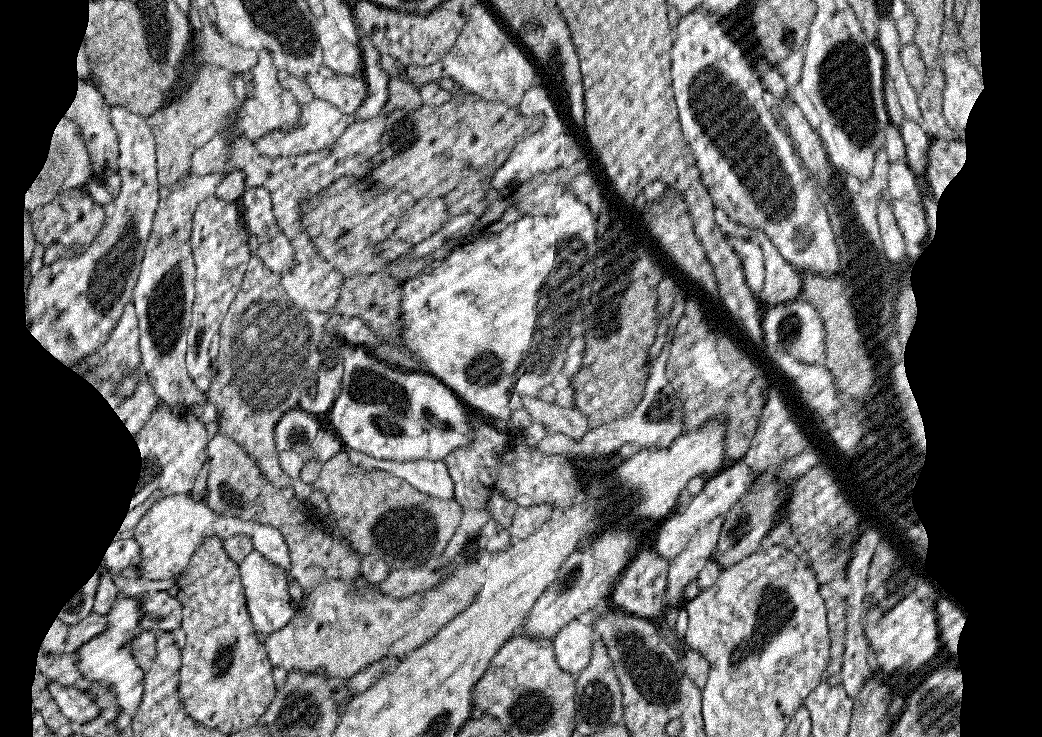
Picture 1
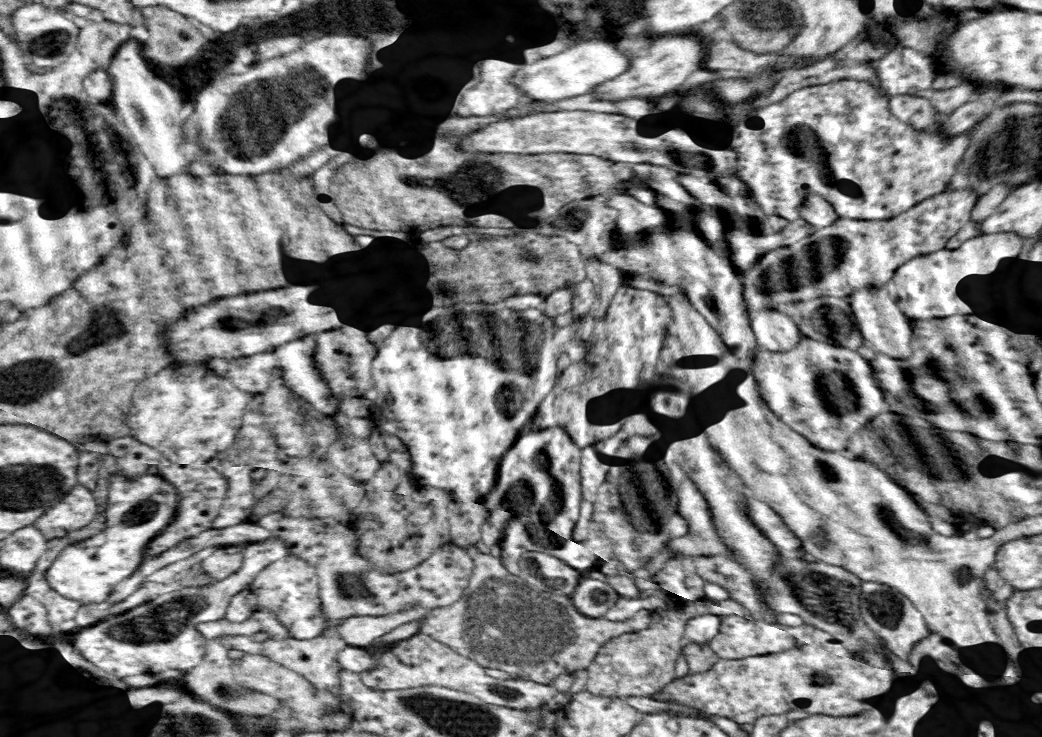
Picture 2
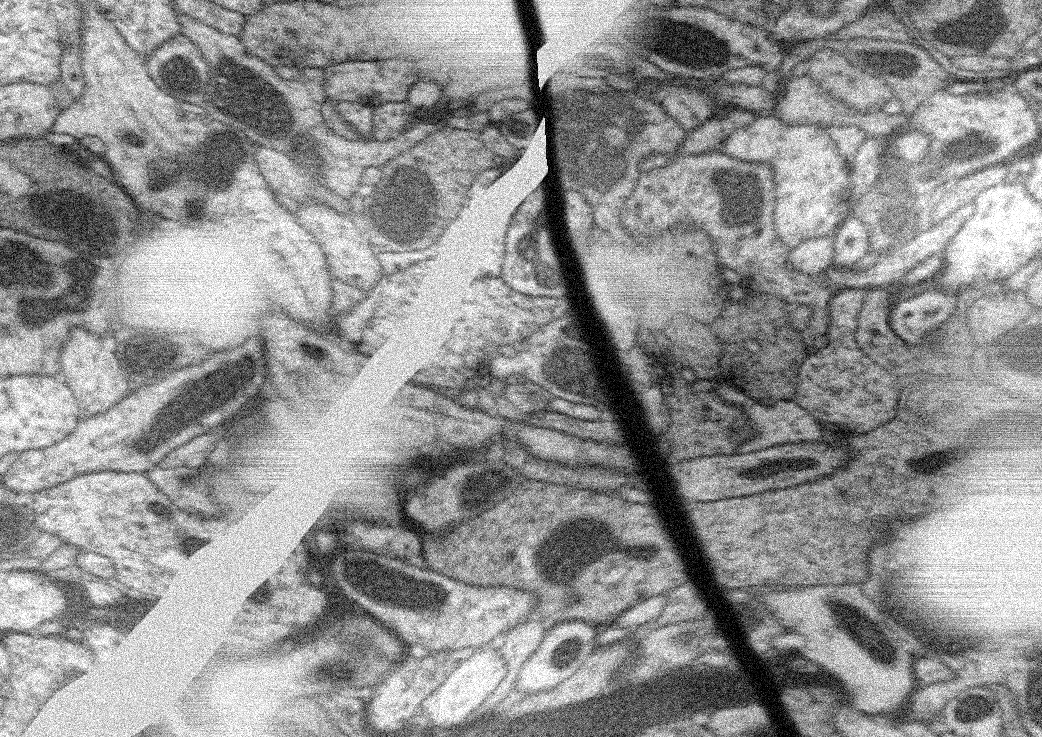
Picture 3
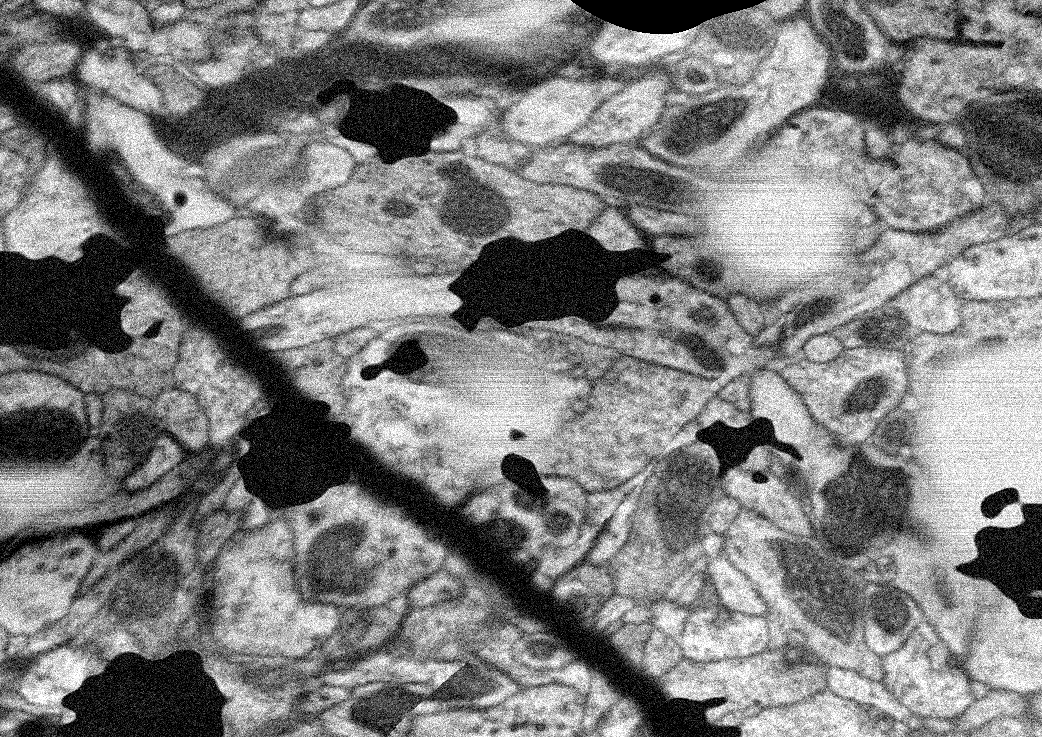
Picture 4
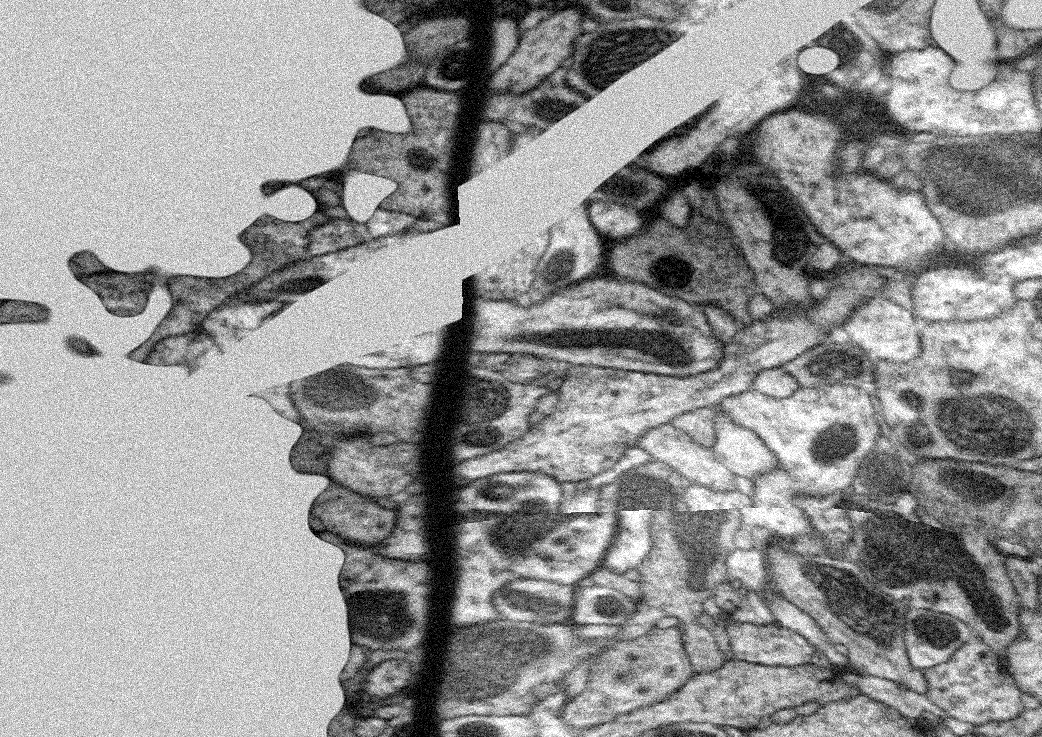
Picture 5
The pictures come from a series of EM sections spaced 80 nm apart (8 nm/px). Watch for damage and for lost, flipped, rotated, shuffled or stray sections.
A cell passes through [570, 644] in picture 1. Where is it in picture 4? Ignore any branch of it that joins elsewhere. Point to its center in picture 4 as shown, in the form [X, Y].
[823, 348]

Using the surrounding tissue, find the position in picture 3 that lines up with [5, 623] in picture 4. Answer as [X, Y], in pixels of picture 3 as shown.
[1035, 194]

